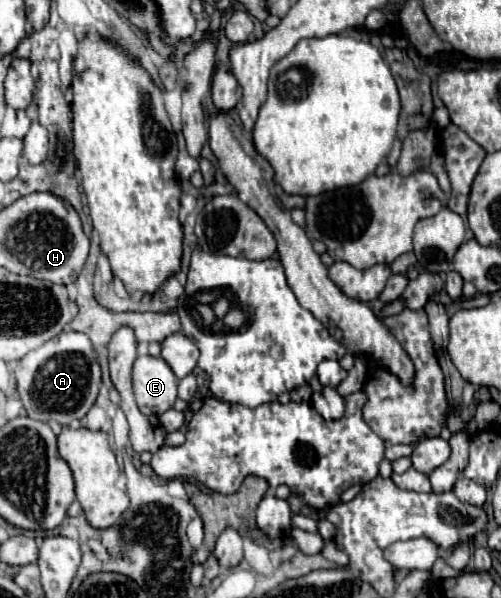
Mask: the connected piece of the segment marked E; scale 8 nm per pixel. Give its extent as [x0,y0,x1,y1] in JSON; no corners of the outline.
[133,357,177,415]

